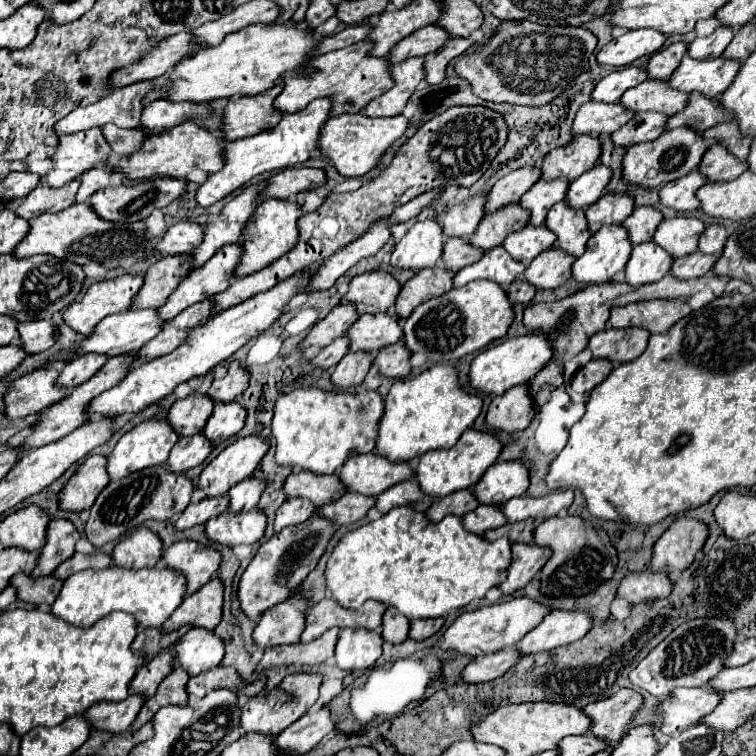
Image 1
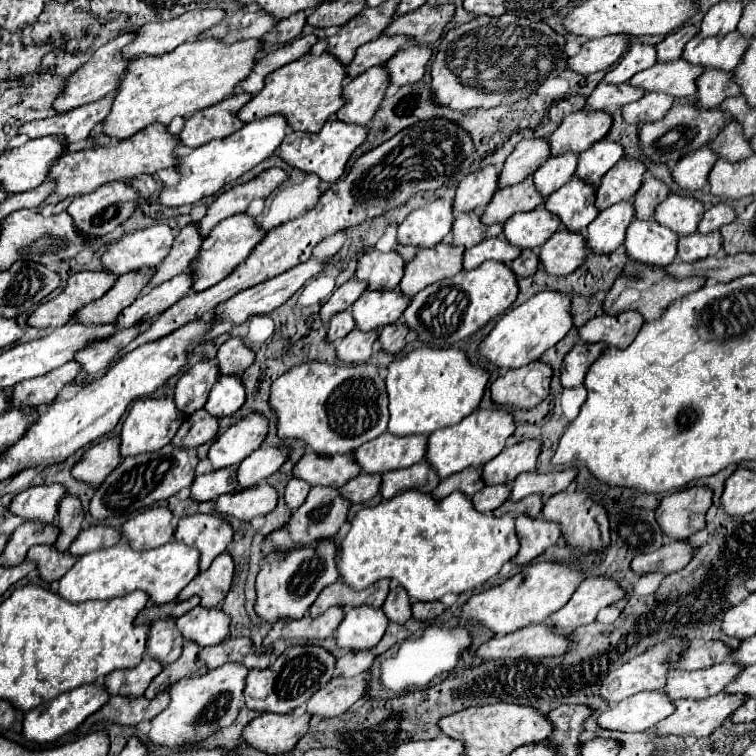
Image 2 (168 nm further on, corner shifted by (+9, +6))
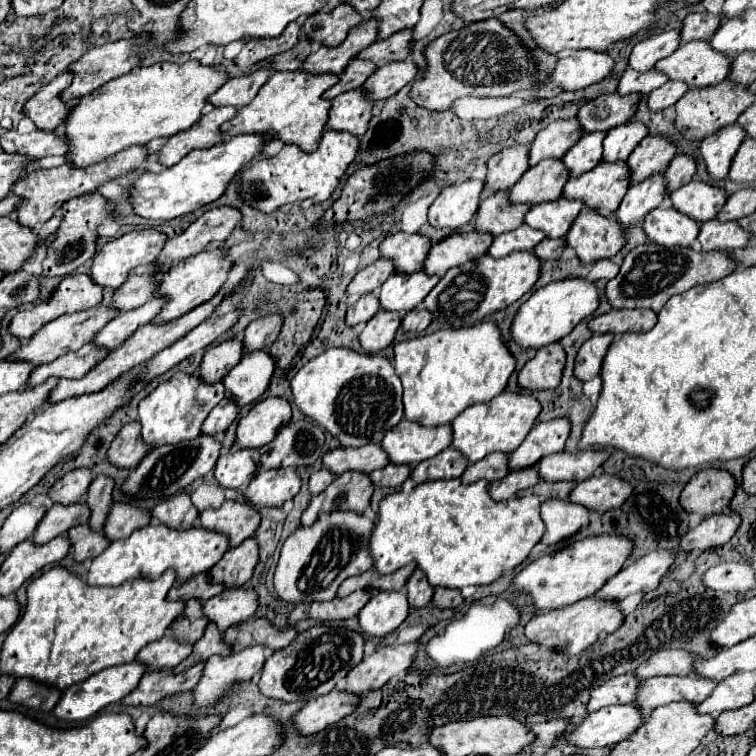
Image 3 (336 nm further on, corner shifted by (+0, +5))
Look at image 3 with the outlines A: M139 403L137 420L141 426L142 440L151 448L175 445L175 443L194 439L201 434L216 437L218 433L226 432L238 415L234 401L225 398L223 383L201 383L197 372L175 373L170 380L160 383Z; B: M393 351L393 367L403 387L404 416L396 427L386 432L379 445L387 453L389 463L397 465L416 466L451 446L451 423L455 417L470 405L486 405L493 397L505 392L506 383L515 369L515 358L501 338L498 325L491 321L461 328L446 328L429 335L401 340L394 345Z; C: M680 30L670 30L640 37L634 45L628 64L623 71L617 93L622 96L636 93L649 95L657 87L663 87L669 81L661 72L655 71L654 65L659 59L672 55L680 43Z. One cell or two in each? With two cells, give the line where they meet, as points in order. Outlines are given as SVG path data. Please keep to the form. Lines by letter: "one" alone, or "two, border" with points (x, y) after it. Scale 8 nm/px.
A: two, border (224, 398), (209, 411), (201, 423), (201, 433)
B: two, border (403, 418), (405, 417), (424, 426), (450, 424)
C: two, border (627, 66), (640, 72), (645, 72), (652, 68)

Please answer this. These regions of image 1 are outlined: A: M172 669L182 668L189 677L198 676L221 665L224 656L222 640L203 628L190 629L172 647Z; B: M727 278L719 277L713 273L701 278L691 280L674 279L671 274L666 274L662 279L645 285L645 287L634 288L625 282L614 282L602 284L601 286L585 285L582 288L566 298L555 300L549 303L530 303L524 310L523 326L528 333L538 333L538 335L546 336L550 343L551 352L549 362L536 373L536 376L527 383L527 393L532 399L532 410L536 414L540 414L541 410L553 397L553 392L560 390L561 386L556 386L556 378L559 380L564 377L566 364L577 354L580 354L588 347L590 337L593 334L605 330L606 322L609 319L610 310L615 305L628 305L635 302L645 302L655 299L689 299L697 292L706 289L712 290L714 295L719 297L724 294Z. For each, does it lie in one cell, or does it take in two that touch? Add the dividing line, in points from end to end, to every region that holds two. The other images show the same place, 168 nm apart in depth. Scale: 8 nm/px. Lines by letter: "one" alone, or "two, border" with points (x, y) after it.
A: one
B: one

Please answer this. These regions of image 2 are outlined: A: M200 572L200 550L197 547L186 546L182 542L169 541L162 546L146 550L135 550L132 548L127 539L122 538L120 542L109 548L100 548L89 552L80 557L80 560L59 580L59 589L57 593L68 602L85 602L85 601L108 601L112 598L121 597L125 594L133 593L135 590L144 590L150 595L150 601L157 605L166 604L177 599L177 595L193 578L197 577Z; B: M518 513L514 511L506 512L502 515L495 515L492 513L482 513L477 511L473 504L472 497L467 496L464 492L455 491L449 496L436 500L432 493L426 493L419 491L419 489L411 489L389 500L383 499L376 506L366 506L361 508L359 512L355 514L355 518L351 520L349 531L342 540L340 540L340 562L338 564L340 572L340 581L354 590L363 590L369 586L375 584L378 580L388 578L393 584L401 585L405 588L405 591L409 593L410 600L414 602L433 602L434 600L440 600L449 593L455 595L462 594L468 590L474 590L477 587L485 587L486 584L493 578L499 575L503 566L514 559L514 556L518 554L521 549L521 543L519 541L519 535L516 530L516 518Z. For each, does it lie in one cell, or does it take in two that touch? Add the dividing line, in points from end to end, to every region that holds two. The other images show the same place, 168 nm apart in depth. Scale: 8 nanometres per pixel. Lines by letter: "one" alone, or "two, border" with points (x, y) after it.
A: one
B: one

